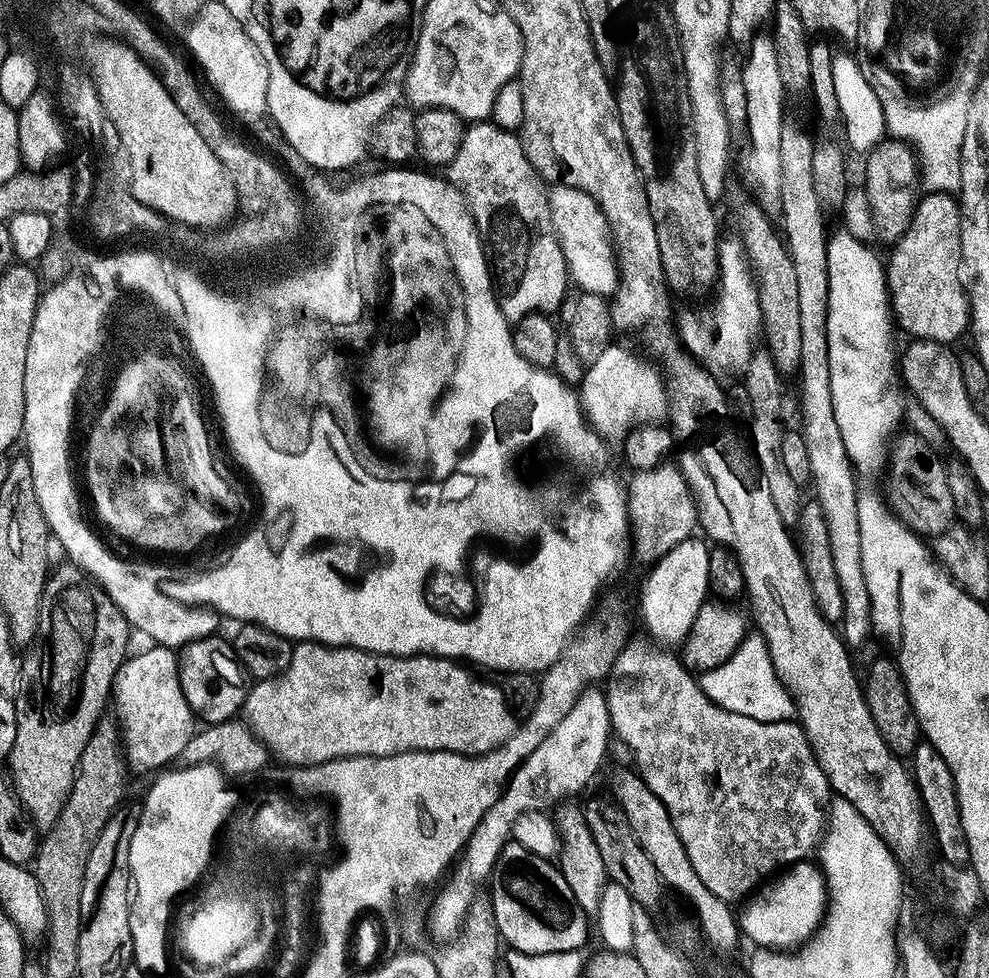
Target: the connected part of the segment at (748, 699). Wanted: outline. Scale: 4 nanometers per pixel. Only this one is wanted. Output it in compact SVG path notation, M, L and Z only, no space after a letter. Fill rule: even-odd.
M759 632L747 633L731 657L718 667L701 673L698 683L709 700L755 721L789 720L795 713L794 701L777 678L767 644Z

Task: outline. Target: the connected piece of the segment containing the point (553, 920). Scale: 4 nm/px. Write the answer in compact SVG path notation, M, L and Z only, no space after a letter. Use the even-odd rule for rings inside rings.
M509 839L502 846L496 864L492 867L490 883L492 883L490 903L496 923L496 933L509 949L521 951L522 954L536 955L584 948L583 944L588 940L588 924L590 928L589 917L578 906L574 898L574 890L566 886L566 878L549 857L534 854L526 850L526 846L522 846L517 840Z

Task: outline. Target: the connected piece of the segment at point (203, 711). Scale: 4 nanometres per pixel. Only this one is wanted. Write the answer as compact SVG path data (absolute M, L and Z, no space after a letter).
M215 635L190 641L179 649L176 657L178 682L193 717L205 725L221 724L233 719L243 709L244 699L248 697L249 681L246 673L236 659L231 643L227 639L215 640Z

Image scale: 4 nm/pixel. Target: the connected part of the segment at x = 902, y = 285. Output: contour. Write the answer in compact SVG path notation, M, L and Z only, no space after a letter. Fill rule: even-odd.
M928 192L919 197L916 213L910 226L891 245L892 252L886 256L886 279L890 311L895 323L909 332L909 337L919 340L934 340L941 345L951 345L970 328L968 293L964 291L958 266L960 265L960 206L955 195L947 192Z

